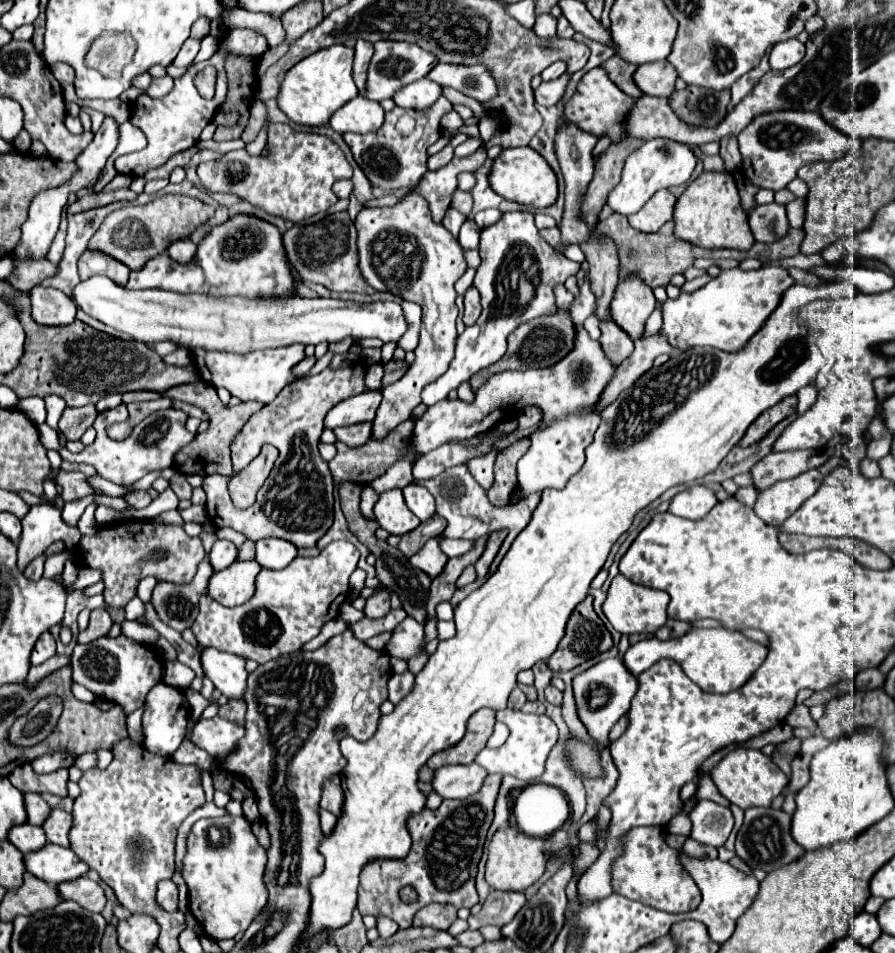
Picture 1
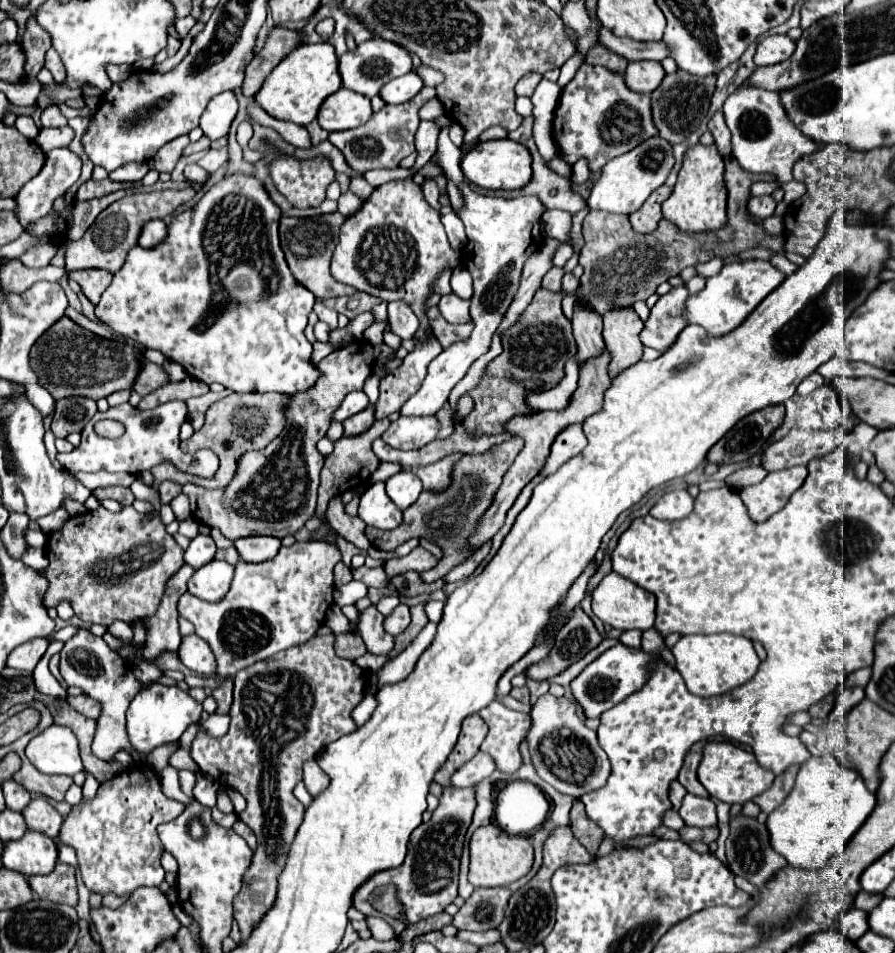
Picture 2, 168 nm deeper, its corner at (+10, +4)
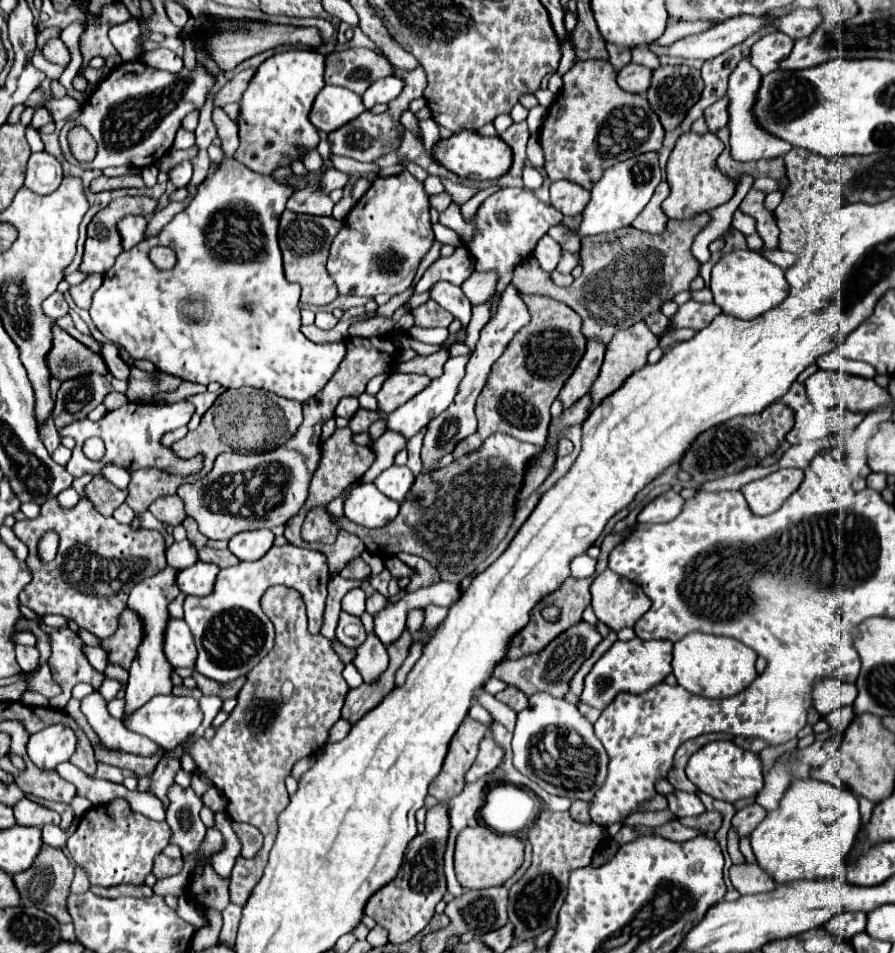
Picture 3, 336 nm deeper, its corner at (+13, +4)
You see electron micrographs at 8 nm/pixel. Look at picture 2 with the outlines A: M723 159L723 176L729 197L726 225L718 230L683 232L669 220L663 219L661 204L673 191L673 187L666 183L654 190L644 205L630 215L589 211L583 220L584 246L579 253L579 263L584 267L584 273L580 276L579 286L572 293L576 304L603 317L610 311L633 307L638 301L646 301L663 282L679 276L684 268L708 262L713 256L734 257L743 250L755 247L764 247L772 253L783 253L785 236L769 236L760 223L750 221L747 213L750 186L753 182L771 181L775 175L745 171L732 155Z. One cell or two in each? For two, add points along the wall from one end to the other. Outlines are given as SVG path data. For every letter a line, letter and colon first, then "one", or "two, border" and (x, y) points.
A: two, border (629, 215), (630, 224), (641, 233), (653, 231), (662, 218)

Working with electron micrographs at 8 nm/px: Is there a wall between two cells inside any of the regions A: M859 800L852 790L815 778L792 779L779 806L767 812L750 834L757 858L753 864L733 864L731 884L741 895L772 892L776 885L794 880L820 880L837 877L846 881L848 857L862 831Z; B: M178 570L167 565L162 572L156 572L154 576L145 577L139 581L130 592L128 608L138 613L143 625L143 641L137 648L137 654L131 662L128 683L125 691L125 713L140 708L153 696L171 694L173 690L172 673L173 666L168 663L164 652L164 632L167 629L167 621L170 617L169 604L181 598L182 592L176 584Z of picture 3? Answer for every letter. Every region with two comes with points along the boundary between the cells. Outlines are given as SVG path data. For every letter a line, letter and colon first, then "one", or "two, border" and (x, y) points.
A: two, border (755, 862), (766, 872), (776, 884)
B: one

